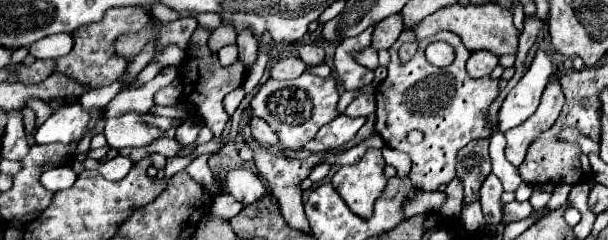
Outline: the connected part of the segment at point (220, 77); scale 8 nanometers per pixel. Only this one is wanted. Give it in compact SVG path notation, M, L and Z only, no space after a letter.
M198 26L196 32L192 34L192 38L190 38L190 44L188 46L196 44L200 50L198 50L198 54L190 54L186 58L184 70L180 74L180 80L182 80L182 86L184 86L182 88L182 100L186 104L190 104L194 108L196 116L204 122L204 126L208 126L212 130L214 140L222 140L222 132L224 132L226 122L228 122L228 114L224 110L222 100L224 100L224 96L228 92L232 92L234 88L238 88L238 86L244 84L246 68L244 68L244 64L240 60L236 60L232 66L222 66L218 62L218 56L214 52L210 52L210 48L208 48L210 34L212 34L212 30Z

